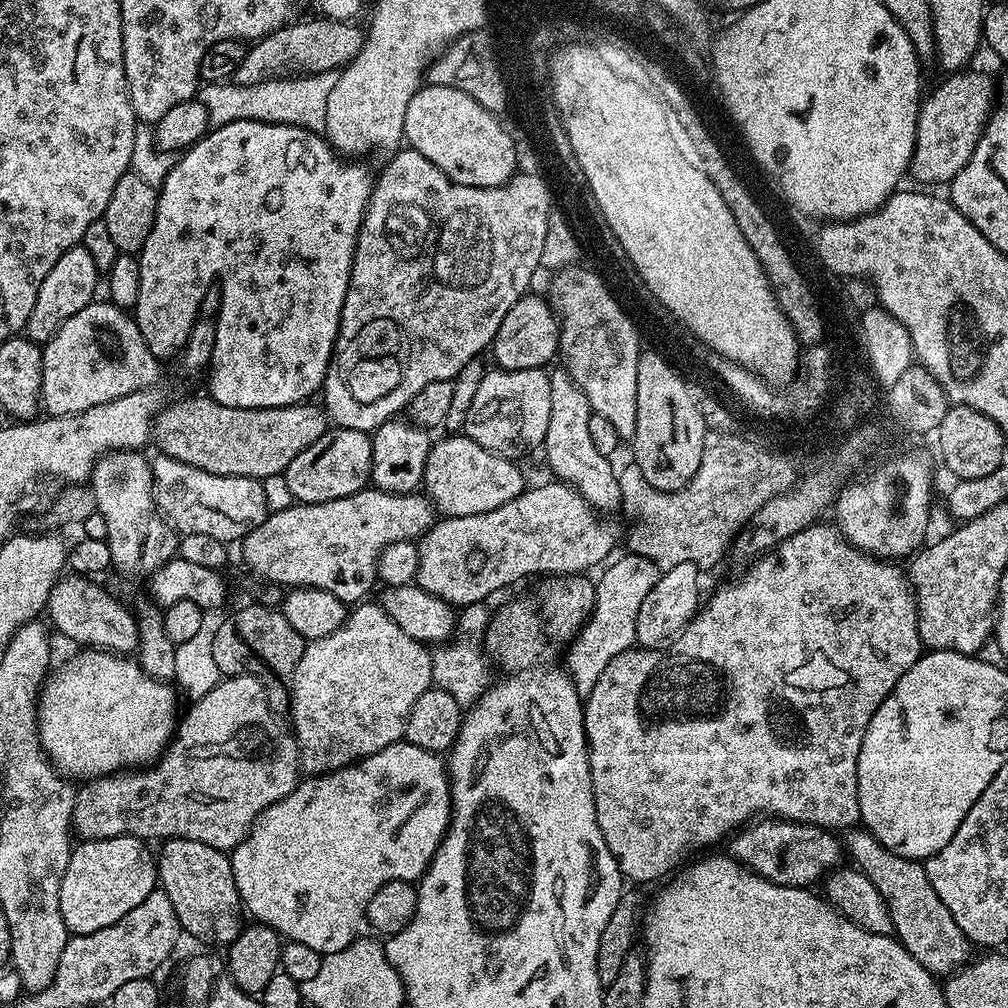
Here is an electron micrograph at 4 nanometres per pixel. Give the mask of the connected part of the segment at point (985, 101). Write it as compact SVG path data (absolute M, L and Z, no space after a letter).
M961 70L945 75L945 80L929 96L927 93L923 97L910 165L910 176L920 183L917 185L951 185L962 166L966 166L970 154L974 154L974 146L988 125L988 118L998 100L998 88L990 77L972 71Z

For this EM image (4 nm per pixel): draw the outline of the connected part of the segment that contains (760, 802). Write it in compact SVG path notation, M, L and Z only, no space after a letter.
M817 522L806 530L786 538L777 548L764 553L755 564L747 565L743 569L744 576L738 577L733 584L722 585L709 600L707 597L706 603L692 617L692 621L684 627L683 632L663 650L639 646L630 647L622 654L618 654L618 658L614 658L614 662L610 662L610 666L606 666L606 670L602 670L602 678L598 678L598 682L594 682L594 690L590 690L590 694L584 700L584 733L588 739L594 806L598 814L598 826L602 830L602 838L606 838L606 846L610 846L610 854L614 854L625 881L637 880L640 884L648 884L651 880L661 879L660 881L663 881L669 875L667 872L683 856L688 856L691 852L698 851L699 848L708 848L711 844L718 843L719 840L725 839L724 841L727 841L737 830L765 814L782 820L796 820L799 824L817 824L819 828L829 830L837 830L836 828L847 830L855 828L861 823L860 807L858 806L858 770L856 767L858 766L858 750L862 750L862 738L866 738L866 726L870 726L870 718L874 718L874 710L878 710L878 706L882 706L882 702L886 702L890 690L894 690L894 686L898 686L898 678L902 678L902 674L906 674L906 670L910 670L910 666L914 666L914 662L920 660L922 645L918 634L916 598L912 595L912 586L905 569L899 563L877 560L875 556L870 556L867 552L860 552L831 523L828 523L829 525L824 523Z

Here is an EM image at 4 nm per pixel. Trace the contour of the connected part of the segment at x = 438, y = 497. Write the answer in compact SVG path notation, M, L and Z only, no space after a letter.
M448 434L445 440L437 439L426 458L423 495L432 502L433 509L441 517L486 514L486 510L498 510L526 491L520 464L502 458L474 442L463 434Z

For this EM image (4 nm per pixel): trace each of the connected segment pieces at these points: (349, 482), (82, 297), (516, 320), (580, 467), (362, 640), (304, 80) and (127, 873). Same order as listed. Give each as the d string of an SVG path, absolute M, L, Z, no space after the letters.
M334 428L302 450L288 465L283 475L292 498L297 503L321 504L334 498L348 497L367 487L372 472L371 435L349 428Z
M77 246L66 250L58 262L54 262L50 274L42 278L42 286L38 286L38 298L34 298L34 310L30 310L26 335L29 340L47 342L60 329L66 318L74 318L78 310L97 299L96 283L102 280L102 274L94 266L94 258L90 258L90 250Z
M525 294L521 300L514 302L510 314L506 314L506 318L502 318L502 326L498 326L498 334L490 345L497 369L534 370L551 365L551 360L557 359L560 350L560 321L543 295L532 295Z
M556 367L550 372L550 422L546 425L542 453L548 459L548 468L556 475L553 477L557 481L571 484L597 512L612 514L615 508L621 507L622 490L617 469L612 469L613 461L609 457L598 454L590 438L590 418L594 413L586 394L563 367Z
M357 603L349 611L342 627L334 630L332 634L326 634L326 638L307 641L302 658L298 658L298 666L290 673L290 681L292 680L292 724L290 720L290 728L300 751L300 767L308 776L323 776L326 772L336 772L339 768L355 764L357 760L365 760L367 756L378 754L378 750L386 750L386 746L401 743L404 740L406 718L410 718L410 710L414 702L422 698L427 688L433 687L431 651L419 640L410 638L410 634L406 634L406 630L402 630L402 626L398 626L398 622L394 622L394 618L390 618L390 614L386 614L386 610L379 603L368 603Z
M313 72L295 78L266 80L254 86L242 86L235 82L208 82L199 89L198 98L202 106L206 106L208 123L212 126L239 120L257 120L323 133L326 126L326 98L330 98L336 78L336 72Z
M137 836L85 840L73 847L60 887L60 909L69 933L94 934L94 930L114 926L122 914L130 914L142 898L157 891L154 852L148 848Z

